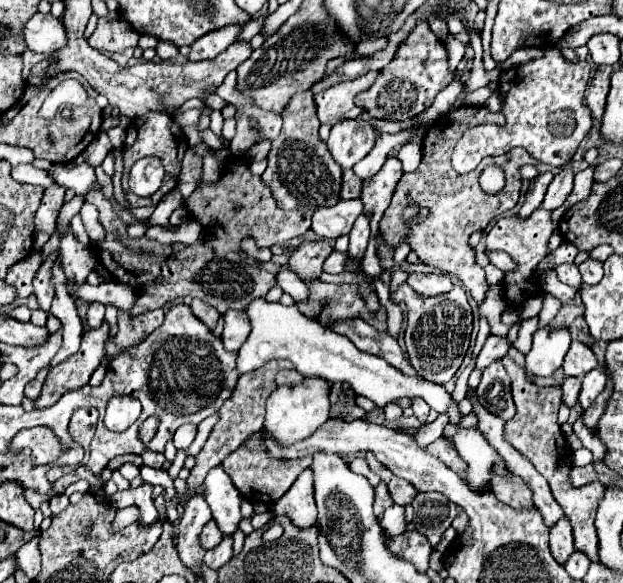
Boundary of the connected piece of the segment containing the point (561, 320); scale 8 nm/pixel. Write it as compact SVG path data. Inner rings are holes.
M562 306L560 312L554 316L554 320L548 324L550 330L556 330L558 326L570 326L576 316L584 314L584 306Z

